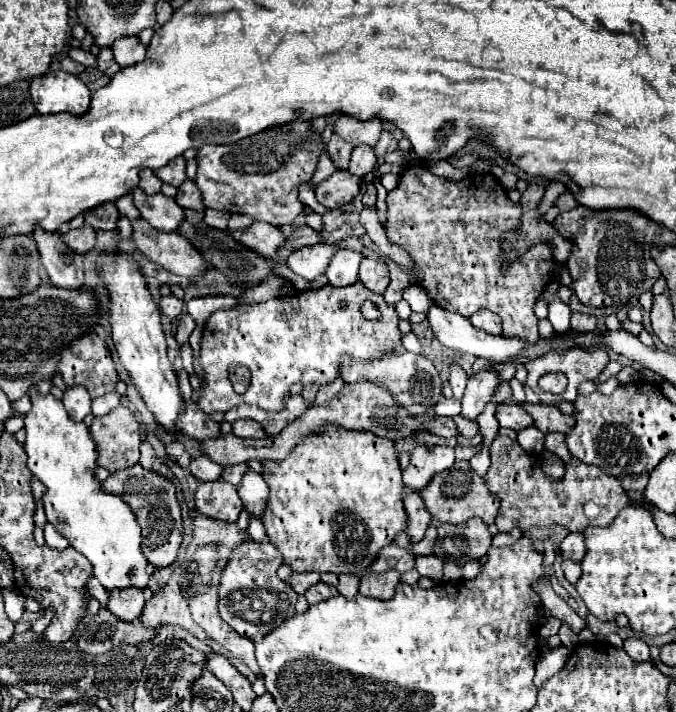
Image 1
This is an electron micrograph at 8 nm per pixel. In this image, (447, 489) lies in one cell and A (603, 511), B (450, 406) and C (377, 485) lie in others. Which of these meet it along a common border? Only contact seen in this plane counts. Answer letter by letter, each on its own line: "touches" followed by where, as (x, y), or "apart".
A: touches (496, 495)
B: apart
C: apart

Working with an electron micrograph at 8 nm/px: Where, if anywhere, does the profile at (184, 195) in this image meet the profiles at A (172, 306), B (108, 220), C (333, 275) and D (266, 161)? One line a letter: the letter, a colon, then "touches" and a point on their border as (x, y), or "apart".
A: apart
B: apart
C: apart
D: touches (200, 194)

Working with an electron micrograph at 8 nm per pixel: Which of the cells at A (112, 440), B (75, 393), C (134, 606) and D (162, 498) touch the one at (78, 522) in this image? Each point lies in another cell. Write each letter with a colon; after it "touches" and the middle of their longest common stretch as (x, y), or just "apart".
A: touches (94, 445)
B: touches (68, 414)
C: touches (126, 588)
D: touches (136, 523)

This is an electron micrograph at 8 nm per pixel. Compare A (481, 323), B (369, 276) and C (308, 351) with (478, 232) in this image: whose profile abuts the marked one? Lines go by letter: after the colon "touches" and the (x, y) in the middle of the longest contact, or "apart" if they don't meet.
A: touches (493, 312)
B: touches (388, 274)
C: touches (386, 300)

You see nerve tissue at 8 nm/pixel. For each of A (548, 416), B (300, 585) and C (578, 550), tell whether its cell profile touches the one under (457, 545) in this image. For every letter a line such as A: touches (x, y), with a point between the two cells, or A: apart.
A: apart
B: apart
C: apart

